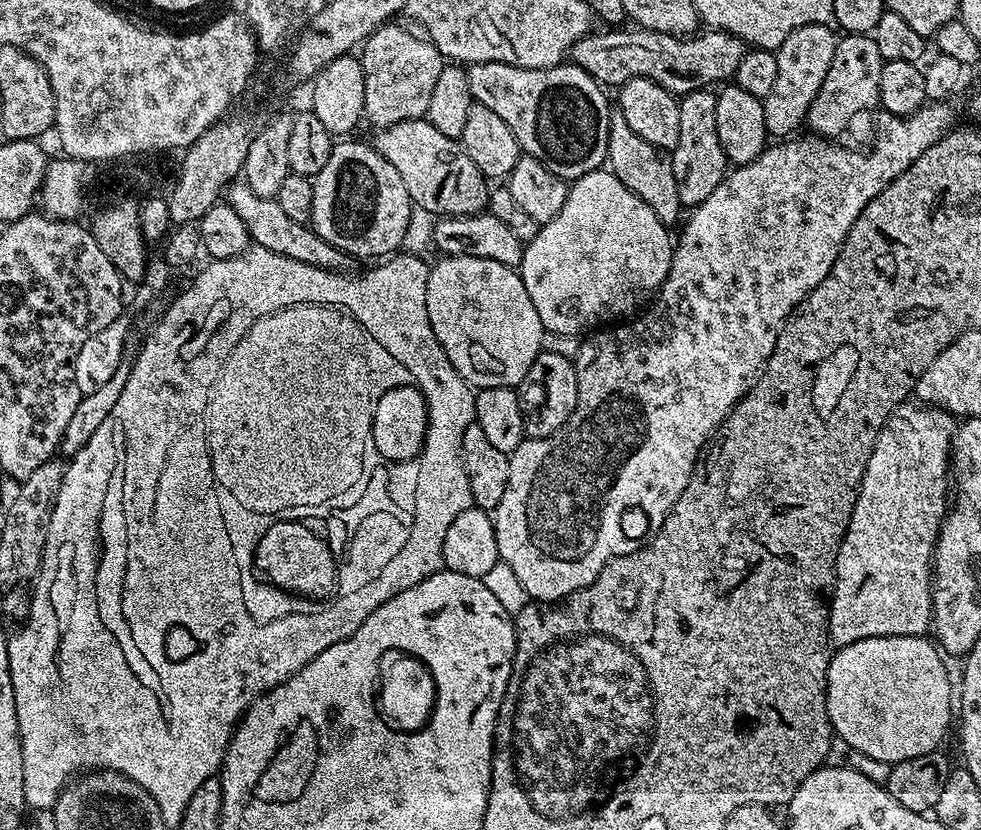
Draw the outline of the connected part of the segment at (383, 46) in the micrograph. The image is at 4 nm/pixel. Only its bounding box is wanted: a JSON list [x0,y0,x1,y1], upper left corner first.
[359,22,446,129]

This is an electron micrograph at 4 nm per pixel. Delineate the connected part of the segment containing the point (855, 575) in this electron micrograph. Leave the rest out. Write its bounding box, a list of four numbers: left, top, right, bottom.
[828,402,958,646]

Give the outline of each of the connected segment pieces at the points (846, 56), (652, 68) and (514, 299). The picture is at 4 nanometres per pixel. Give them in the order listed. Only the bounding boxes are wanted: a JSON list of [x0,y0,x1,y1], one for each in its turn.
[[807,34,884,138],[570,27,746,98],[426,255,546,389]]

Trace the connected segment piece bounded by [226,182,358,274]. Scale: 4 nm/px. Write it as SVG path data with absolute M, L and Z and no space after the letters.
M233 182L226 189L226 202L242 218L246 225L249 241L255 247L274 250L274 254L282 254L294 262L306 262L308 266L318 266L322 270L331 272L343 272L352 274L357 271L357 257L351 256L348 252L338 250L338 246L330 246L326 238L322 238L308 224L294 222L294 218L287 216L278 206L275 198L262 198L260 194L254 194L250 186L243 182Z

